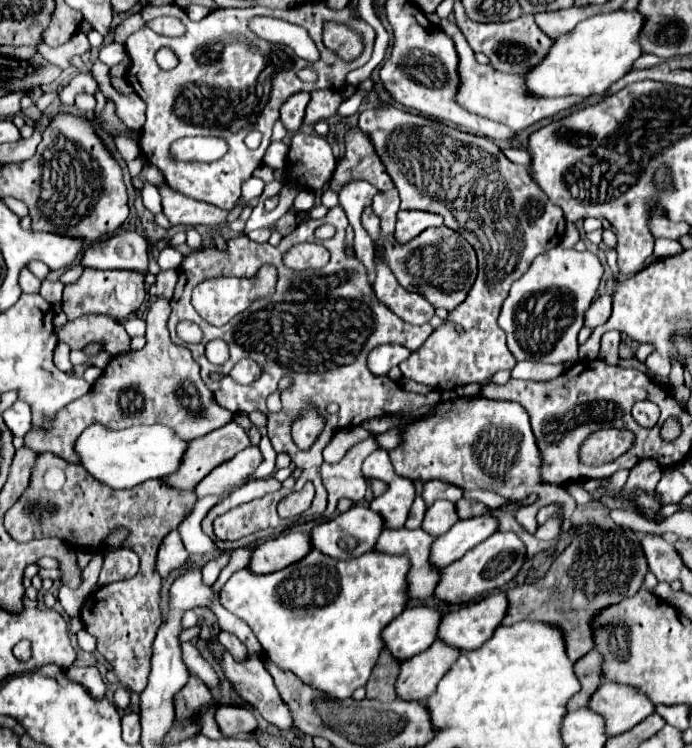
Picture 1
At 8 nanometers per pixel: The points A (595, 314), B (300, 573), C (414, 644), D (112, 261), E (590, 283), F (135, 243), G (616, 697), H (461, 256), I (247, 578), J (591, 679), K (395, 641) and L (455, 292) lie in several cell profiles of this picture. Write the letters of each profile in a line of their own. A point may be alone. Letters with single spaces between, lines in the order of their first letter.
A
B I
C K
D F
E
G
H L
J

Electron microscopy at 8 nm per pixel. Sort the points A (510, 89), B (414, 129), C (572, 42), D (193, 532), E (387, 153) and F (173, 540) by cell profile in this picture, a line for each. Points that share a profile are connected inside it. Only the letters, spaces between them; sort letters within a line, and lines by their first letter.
A
B E
C
D
F

